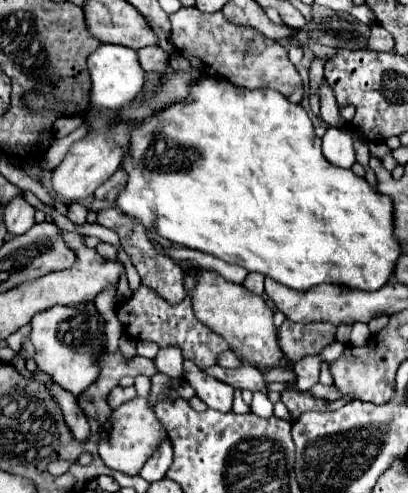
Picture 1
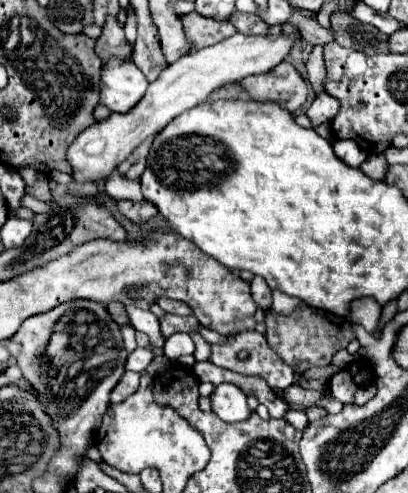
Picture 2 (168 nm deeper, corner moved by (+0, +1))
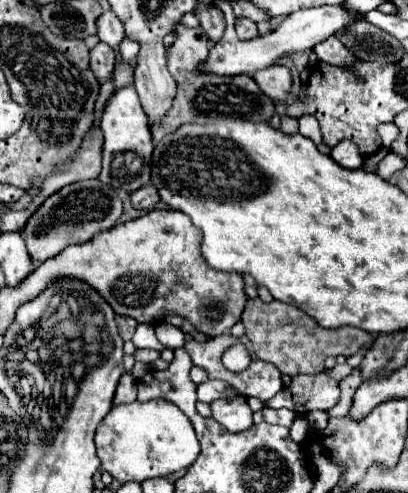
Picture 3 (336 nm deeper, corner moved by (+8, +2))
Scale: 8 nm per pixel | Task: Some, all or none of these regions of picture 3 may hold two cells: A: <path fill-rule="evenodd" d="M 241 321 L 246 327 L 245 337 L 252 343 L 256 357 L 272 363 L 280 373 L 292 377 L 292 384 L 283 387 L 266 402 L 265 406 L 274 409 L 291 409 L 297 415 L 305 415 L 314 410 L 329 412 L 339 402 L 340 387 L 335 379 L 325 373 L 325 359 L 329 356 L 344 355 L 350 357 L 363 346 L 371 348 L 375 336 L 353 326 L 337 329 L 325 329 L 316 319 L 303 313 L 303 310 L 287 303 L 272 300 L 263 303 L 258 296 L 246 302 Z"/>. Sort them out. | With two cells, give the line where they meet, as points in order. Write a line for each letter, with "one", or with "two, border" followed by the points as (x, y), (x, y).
A: two, border (324, 372), (299, 374), (293, 378)

